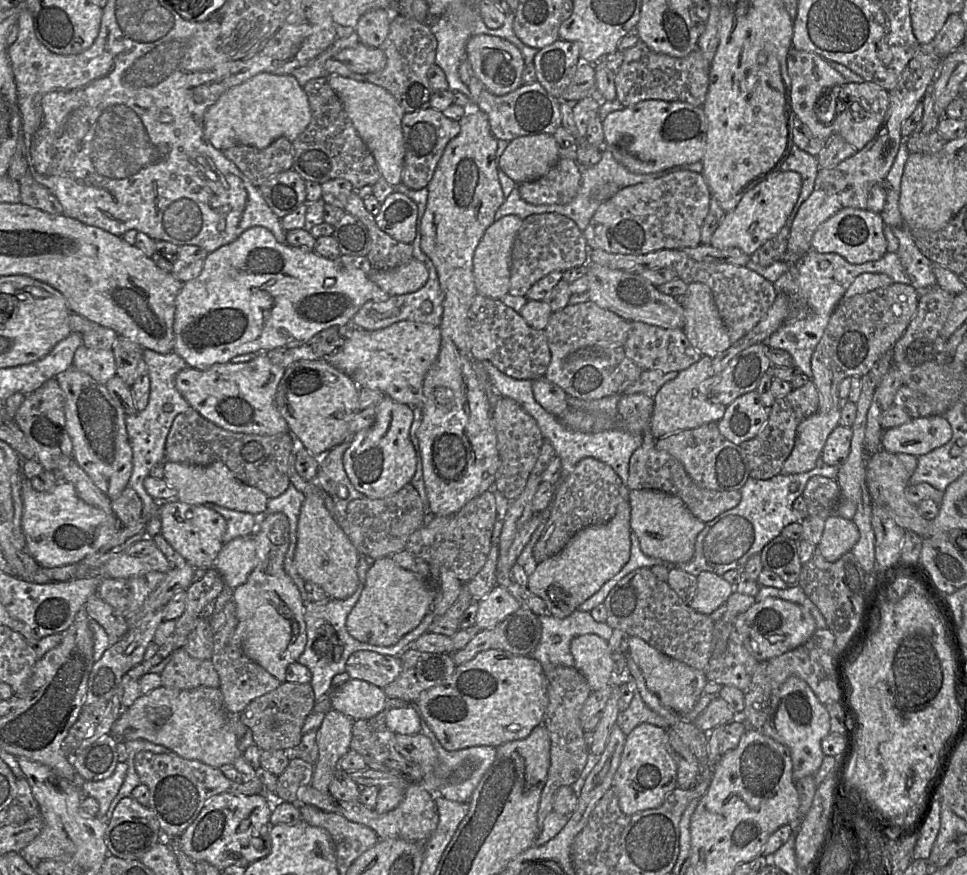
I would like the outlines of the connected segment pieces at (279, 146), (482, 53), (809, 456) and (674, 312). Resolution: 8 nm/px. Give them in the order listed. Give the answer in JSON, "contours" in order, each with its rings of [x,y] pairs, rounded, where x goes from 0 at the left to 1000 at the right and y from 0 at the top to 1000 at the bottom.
{"contours":[[[[295,157],[273,170],[245,165],[231,175],[266,215],[284,199],[303,191],[302,162]]],[[[504,39],[487,41],[482,49],[482,66],[501,102],[513,110],[523,109],[541,97],[541,64],[532,50],[521,43]]],[[[869,466],[854,473],[847,471],[831,479],[825,487],[821,512],[807,541],[820,543],[843,535],[856,498],[868,486]]],[[[606,301],[609,321],[609,343],[622,352],[630,354],[650,368],[665,368],[688,376],[706,376],[708,371],[707,352],[700,343],[683,334],[661,313],[633,309],[628,305]]]]}

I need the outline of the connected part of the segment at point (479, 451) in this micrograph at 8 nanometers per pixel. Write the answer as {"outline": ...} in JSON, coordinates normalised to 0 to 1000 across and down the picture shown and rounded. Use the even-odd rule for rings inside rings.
{"outline":[[[486,120],[482,123],[482,130],[480,134],[473,138],[476,142],[476,151],[472,157],[466,159],[461,166],[458,176],[452,187],[452,191],[449,195],[449,199],[444,207],[442,233],[440,242],[435,250],[435,277],[434,282],[440,291],[444,294],[450,304],[454,325],[456,330],[459,334],[458,343],[458,360],[457,367],[454,373],[456,378],[456,397],[452,411],[442,426],[438,437],[437,437],[437,461],[436,466],[436,481],[433,490],[431,491],[430,499],[432,503],[432,509],[434,513],[434,519],[436,523],[436,536],[437,536],[437,549],[440,554],[440,560],[443,570],[443,584],[447,589],[461,590],[466,589],[475,584],[484,573],[491,569],[492,567],[498,565],[502,561],[505,561],[506,558],[512,551],[512,544],[517,533],[517,525],[514,514],[514,498],[512,490],[509,483],[509,465],[506,458],[506,455],[499,443],[496,441],[492,426],[489,422],[489,407],[486,399],[486,391],[484,384],[484,357],[487,351],[487,347],[490,341],[494,337],[489,315],[489,293],[493,280],[495,279],[497,272],[499,271],[503,262],[512,253],[511,247],[514,239],[522,230],[520,218],[516,208],[512,176],[514,173],[515,160],[509,154],[506,138],[504,131],[498,128],[493,120]]]}

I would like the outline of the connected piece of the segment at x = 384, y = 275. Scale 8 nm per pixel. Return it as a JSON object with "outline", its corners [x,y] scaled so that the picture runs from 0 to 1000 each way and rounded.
{"outline":[[[425,296],[423,301],[406,309],[394,310],[385,306],[381,314],[403,338],[429,334],[437,328],[444,318],[441,304],[430,296]]]}

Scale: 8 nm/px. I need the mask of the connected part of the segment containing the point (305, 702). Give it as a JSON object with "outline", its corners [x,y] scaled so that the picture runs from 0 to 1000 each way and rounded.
{"outline":[[[292,779],[284,789],[262,801],[246,817],[261,838],[263,851],[273,857],[296,857],[308,853],[316,821],[324,814],[326,793],[321,781]]]}

